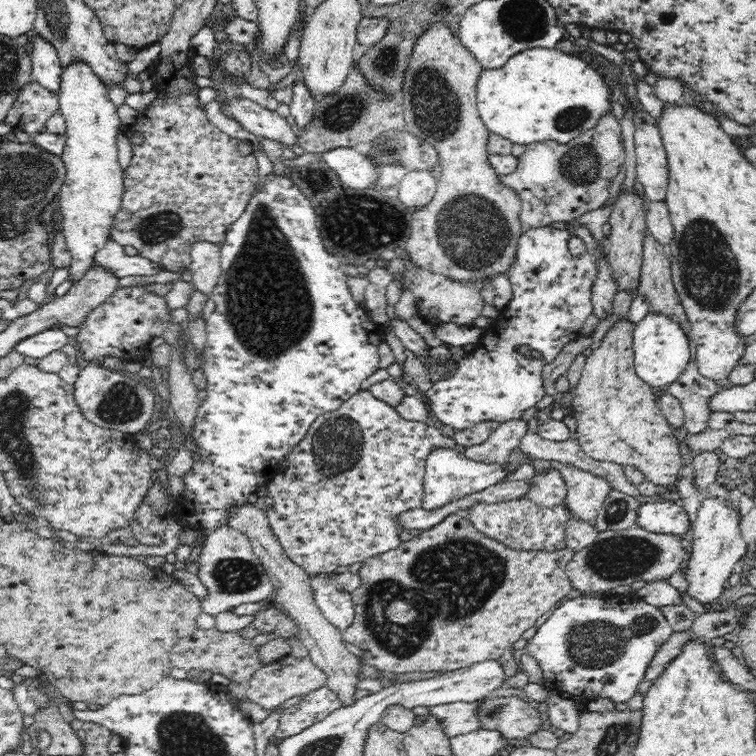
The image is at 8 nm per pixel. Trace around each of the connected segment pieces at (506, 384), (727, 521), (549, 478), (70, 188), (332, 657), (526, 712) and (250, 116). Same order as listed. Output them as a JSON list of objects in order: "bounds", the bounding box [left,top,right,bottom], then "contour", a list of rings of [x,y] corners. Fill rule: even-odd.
[{"bounds":[424,225,598,430],"contour":[[[548,225],[542,228],[527,228],[520,235],[516,256],[507,270],[508,280],[512,285],[512,298],[508,306],[492,322],[492,327],[476,344],[469,355],[457,357],[456,373],[432,385],[424,394],[428,397],[428,409],[440,422],[454,430],[464,430],[484,421],[506,422],[518,420],[522,414],[537,406],[546,395],[546,382],[543,380],[543,366],[552,362],[566,344],[582,337],[582,327],[588,316],[593,314],[592,288],[598,276],[598,249],[594,238],[586,227],[561,230]],[[578,236],[586,245],[586,252],[574,256],[568,249],[568,240]],[[526,344],[542,352],[542,357],[535,359],[518,353],[516,349]]]},{"bounds":[686,498,747,604],"contour":[[[704,498],[698,510],[698,518],[692,528],[692,550],[686,566],[687,594],[700,604],[716,601],[727,585],[734,564],[747,553],[746,542],[739,528],[739,511],[732,508],[723,498]]]},{"bounds":[524,468,567,508],"contour":[[[549,468],[540,473],[536,471],[534,476],[528,480],[528,485],[530,485],[530,488],[528,488],[524,497],[532,499],[539,508],[566,507],[567,486],[556,469]]]},{"bounds":[58,62,125,283],"contour":[[[72,62],[63,68],[58,95],[60,113],[64,116],[66,144],[60,157],[67,171],[58,196],[61,233],[70,251],[69,280],[74,283],[90,270],[98,250],[111,236],[111,224],[120,210],[125,189],[124,169],[118,162],[116,136],[122,130],[117,108],[109,98],[106,84],[86,62]]]},{"bounds":[227,503,360,707],"contour":[[[251,503],[242,507],[235,507],[229,512],[227,527],[234,528],[248,538],[253,554],[260,560],[266,575],[268,575],[274,590],[276,590],[275,601],[288,612],[288,616],[291,616],[293,622],[297,624],[299,628],[298,636],[304,647],[310,651],[309,657],[312,663],[326,673],[325,686],[338,695],[343,707],[354,704],[357,701],[354,692],[356,692],[356,684],[359,681],[360,659],[348,652],[344,644],[342,630],[332,626],[319,609],[314,600],[310,576],[302,567],[292,562],[285,553],[277,540],[276,534],[272,531],[266,510],[260,510]]]},{"bounds":[476,695,542,738],"contour":[[[490,695],[476,708],[480,728],[498,730],[502,737],[527,738],[542,726],[541,708],[516,696]]]},{"bounds":[222,97,298,146],"contour":[[[234,97],[230,104],[222,104],[224,115],[235,118],[240,125],[257,137],[276,140],[283,146],[298,144],[298,134],[276,111],[263,108],[243,97]]]}]

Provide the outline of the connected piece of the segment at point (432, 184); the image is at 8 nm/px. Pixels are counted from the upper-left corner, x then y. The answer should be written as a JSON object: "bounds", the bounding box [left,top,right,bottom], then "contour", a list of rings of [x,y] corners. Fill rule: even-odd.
{"bounds":[398,170,437,210],"contour":[[[427,170],[407,172],[398,186],[399,201],[410,210],[428,204],[437,191],[437,181]]]}

